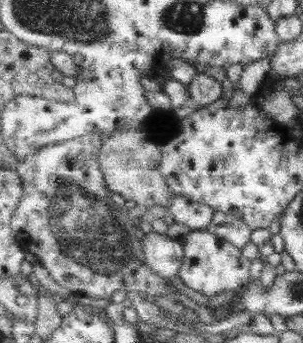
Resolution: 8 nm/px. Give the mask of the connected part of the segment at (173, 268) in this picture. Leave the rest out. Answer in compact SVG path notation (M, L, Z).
M151 231L142 236L147 264L162 278L174 280L183 267L185 250L180 239Z

